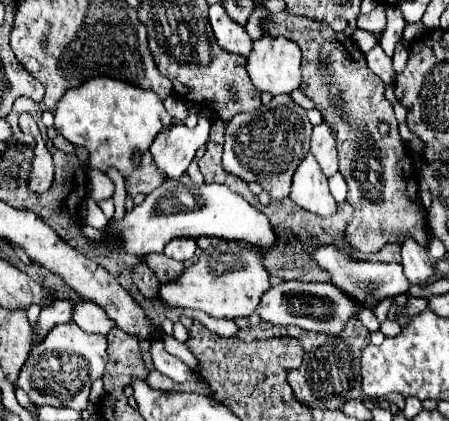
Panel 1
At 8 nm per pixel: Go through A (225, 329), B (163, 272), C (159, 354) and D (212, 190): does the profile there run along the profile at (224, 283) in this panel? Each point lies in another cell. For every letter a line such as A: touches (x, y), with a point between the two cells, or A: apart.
A: touches (208, 314)
B: touches (176, 279)
C: apart
D: touches (234, 241)

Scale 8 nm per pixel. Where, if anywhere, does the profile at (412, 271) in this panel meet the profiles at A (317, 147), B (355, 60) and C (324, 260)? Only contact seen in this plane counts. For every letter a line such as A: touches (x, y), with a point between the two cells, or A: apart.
A: apart
B: touches (415, 241)
C: touches (404, 273)

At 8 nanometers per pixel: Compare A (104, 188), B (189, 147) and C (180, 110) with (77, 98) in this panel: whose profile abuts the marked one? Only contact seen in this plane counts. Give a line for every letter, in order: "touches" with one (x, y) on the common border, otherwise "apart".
A: touches (98, 170)
B: touches (153, 155)
C: touches (166, 111)

